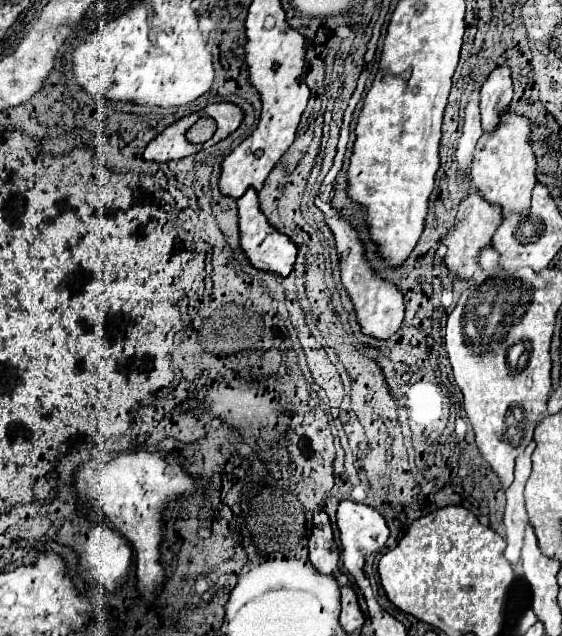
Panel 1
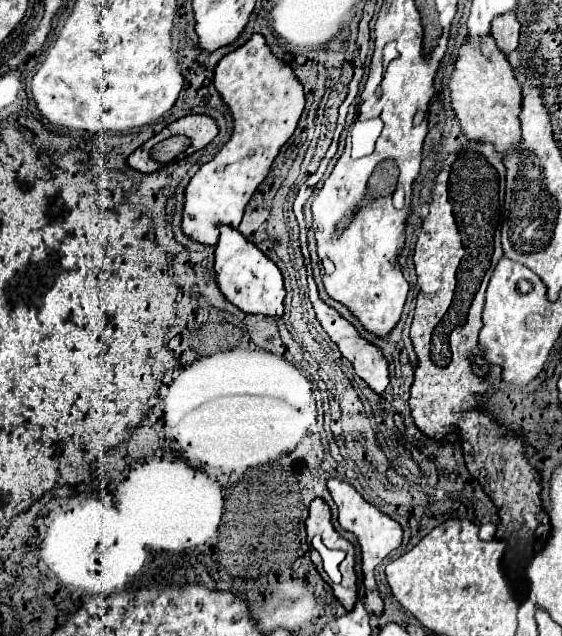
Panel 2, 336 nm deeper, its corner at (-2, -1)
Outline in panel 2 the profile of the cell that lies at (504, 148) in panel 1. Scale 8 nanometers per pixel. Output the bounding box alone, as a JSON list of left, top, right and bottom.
[448,34,520,156]

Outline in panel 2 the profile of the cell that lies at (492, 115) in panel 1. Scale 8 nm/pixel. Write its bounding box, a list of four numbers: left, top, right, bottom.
[492,12,520,54]

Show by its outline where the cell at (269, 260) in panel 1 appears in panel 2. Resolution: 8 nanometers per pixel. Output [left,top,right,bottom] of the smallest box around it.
[216,226,284,318]

